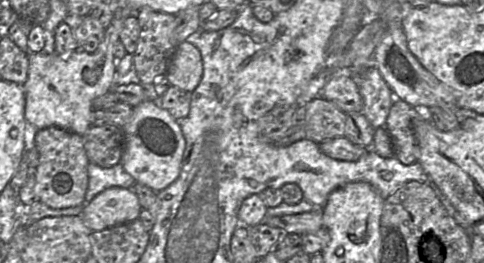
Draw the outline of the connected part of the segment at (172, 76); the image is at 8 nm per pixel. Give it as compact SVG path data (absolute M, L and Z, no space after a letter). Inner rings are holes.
M185 41L177 46L165 74L166 82L187 93L192 93L203 75L203 61L199 49Z

